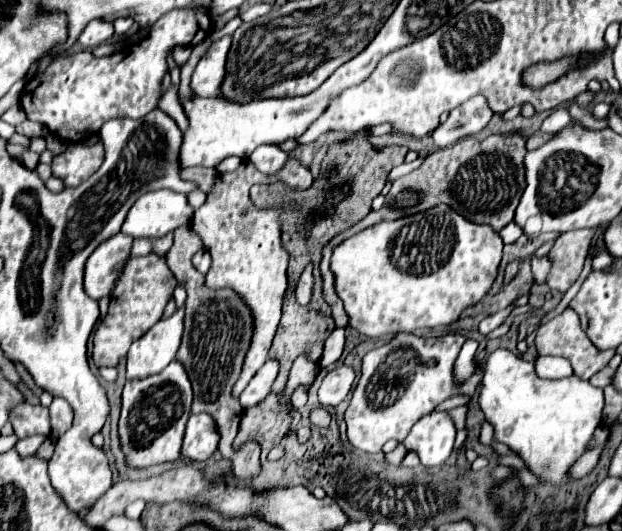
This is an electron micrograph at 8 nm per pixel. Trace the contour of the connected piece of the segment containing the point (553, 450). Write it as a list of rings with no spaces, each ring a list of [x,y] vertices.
[[[504,348],[492,352],[488,358],[478,401],[485,419],[494,426],[494,440],[506,444],[512,452],[516,452],[524,460],[526,468],[542,480],[542,484],[550,484],[554,488],[570,480],[568,472],[572,464],[588,450],[594,430],[602,424],[604,408],[604,394],[600,388],[594,388],[586,380],[578,380],[578,376],[544,380],[536,374],[532,362],[526,362]]]

